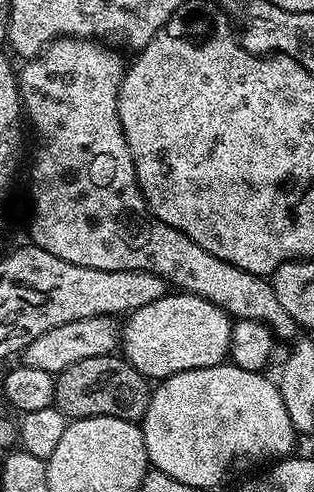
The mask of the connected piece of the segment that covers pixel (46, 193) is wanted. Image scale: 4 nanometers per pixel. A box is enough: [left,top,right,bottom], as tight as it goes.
[18,37,297,340]

